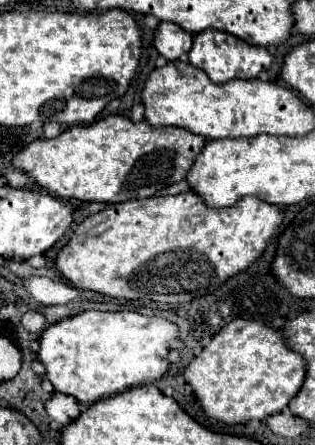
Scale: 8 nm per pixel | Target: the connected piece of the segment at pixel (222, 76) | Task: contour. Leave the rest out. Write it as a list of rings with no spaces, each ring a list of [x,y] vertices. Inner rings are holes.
[[[205,29],[193,37],[189,61],[195,67],[203,69],[213,83],[227,83],[231,79],[255,79],[259,77],[259,73],[267,71],[273,65],[273,55],[265,47],[249,45],[231,33],[217,31],[217,29]]]

